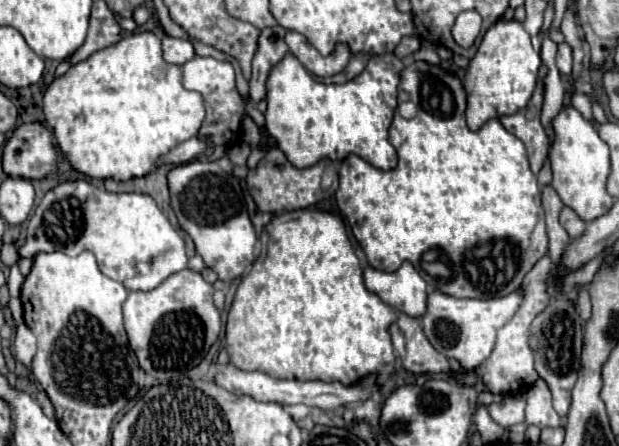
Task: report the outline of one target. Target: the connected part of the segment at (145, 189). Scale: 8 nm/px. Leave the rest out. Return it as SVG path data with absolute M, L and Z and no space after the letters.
M161 165L149 177L131 179L131 181L123 181L123 183L113 181L113 179L105 179L105 189L111 193L145 193L145 195L151 195L155 199L155 203L169 209L167 207L167 199L169 199L167 173L171 169L173 169L173 165Z

